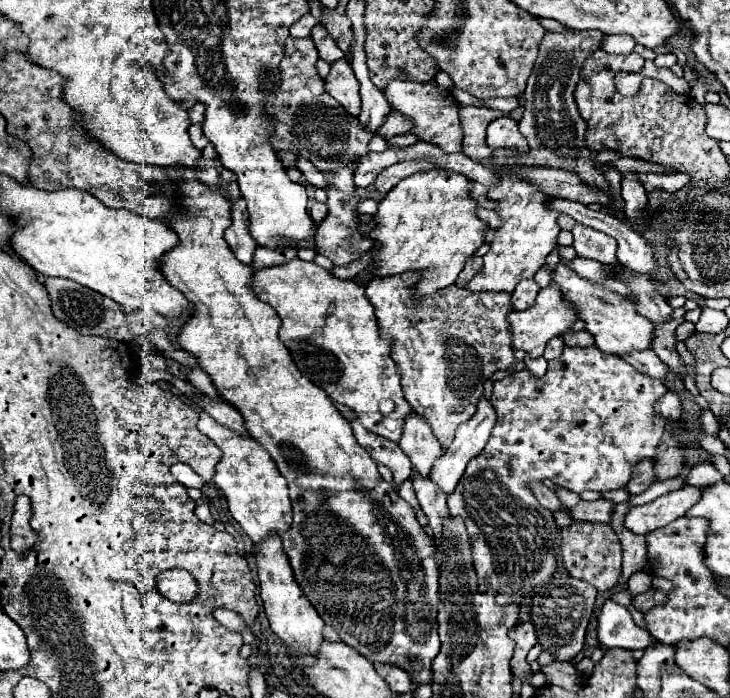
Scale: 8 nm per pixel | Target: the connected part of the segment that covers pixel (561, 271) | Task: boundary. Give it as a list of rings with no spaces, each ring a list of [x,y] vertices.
[[[557,264],[553,270],[553,282],[559,286],[563,300],[573,304],[577,318],[585,322],[585,330],[595,338],[595,346],[605,354],[617,354],[625,356],[635,350],[651,348],[653,340],[653,324],[645,320],[625,296],[617,296],[617,292],[609,288],[601,288],[601,284],[589,284],[589,280],[581,280],[571,268],[565,268],[565,264]]]

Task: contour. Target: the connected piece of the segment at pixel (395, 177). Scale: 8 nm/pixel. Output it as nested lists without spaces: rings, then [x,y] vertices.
[[[405,160],[405,162],[397,162],[397,164],[389,166],[387,170],[383,170],[377,176],[375,188],[383,190],[383,192],[389,192],[399,180],[403,180],[403,176],[407,176],[411,172],[423,172],[423,170],[429,170],[429,168],[435,168],[435,164],[429,162],[429,160]]]

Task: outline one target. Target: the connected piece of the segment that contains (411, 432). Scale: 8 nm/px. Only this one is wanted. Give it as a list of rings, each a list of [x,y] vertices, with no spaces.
[[[411,412],[405,418],[403,438],[399,440],[399,446],[405,450],[405,454],[413,462],[413,466],[423,476],[429,474],[429,468],[433,466],[433,460],[437,456],[441,456],[441,452],[443,452],[441,444],[433,436],[429,424],[425,424],[425,420],[421,420],[421,416],[417,416],[415,412]]]

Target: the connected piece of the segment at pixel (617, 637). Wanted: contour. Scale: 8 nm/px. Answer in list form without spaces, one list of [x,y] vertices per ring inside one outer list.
[[[607,600],[601,608],[597,622],[597,640],[605,648],[631,648],[645,650],[651,642],[651,634],[639,628],[625,606]]]

